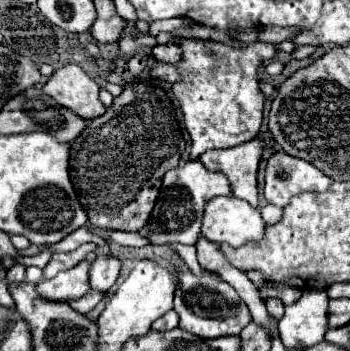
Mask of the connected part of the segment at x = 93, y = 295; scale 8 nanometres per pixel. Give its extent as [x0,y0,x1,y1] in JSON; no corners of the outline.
[69,289,105,315]

